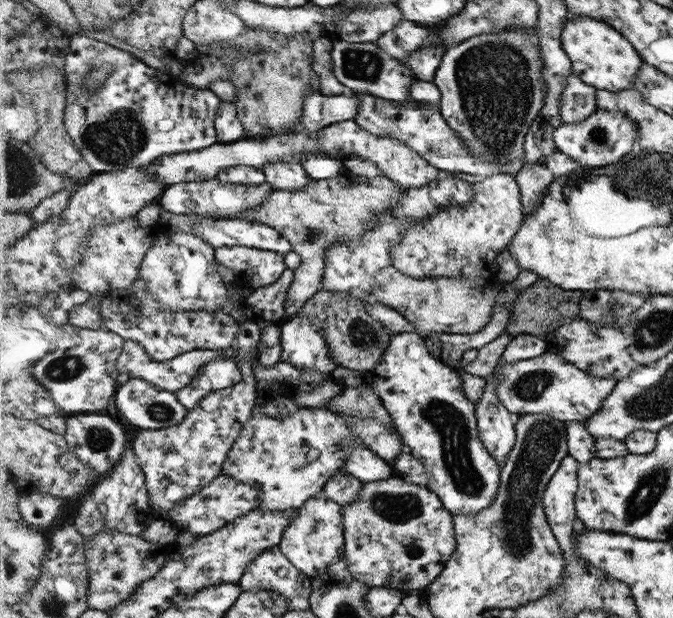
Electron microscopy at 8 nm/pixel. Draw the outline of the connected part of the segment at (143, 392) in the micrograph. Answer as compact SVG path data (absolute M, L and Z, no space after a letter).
M131 377L121 385L116 400L119 411L126 418L128 424L132 424L138 430L160 430L178 426L191 414L191 410L182 404L179 393L170 392L144 380Z

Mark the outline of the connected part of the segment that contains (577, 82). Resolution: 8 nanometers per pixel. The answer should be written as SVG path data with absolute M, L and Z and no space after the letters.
M572 72L568 77L561 102L563 122L580 122L596 111L596 92L597 89L582 82L580 77Z

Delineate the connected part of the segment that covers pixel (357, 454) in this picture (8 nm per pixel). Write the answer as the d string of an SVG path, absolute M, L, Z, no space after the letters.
M344 446L344 451L347 454L347 461L343 472L362 482L380 482L395 476L393 467L368 448Z

